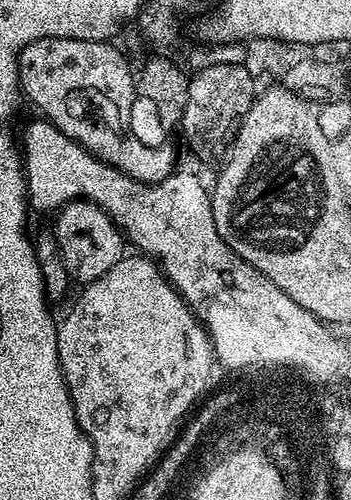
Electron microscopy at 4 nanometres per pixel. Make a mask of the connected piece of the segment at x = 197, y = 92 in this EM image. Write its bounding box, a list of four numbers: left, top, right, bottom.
[180,63,257,149]

